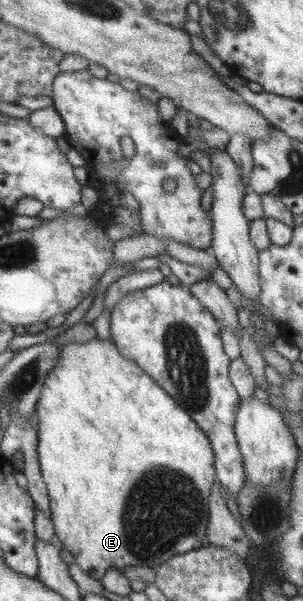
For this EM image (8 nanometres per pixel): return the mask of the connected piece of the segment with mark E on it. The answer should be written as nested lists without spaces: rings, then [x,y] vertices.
[[[96,336],[84,344],[75,342],[62,346],[58,366],[55,366],[46,377],[35,411],[39,416],[39,463],[50,499],[49,509],[55,528],[56,543],[60,549],[68,550],[74,556],[74,562],[88,576],[100,581],[111,566],[123,572],[129,566],[141,568],[149,566],[156,569],[176,554],[198,550],[205,546],[210,518],[208,501],[212,487],[218,481],[212,443],[188,411],[184,410],[164,388],[156,384],[156,381],[140,366],[122,357],[111,339],[102,340]]]

